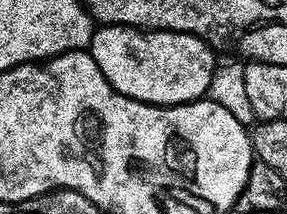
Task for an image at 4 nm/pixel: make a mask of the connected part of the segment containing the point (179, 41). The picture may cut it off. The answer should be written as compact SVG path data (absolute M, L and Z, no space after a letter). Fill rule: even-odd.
M124 24L99 25L93 31L88 51L103 76L119 93L160 107L201 99L208 91L218 63L215 49L196 35L139 29Z

